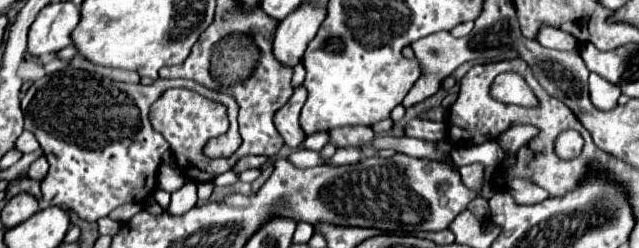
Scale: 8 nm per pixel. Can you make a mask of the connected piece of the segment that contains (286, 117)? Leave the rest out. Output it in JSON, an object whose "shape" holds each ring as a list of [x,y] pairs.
{"shape":[[[298,86],[298,88],[294,88],[290,102],[286,102],[286,106],[282,106],[282,110],[278,110],[278,114],[274,116],[276,130],[282,134],[284,142],[292,148],[298,148],[306,138],[298,124],[298,116],[300,116],[304,102],[306,102],[306,88]]]}

